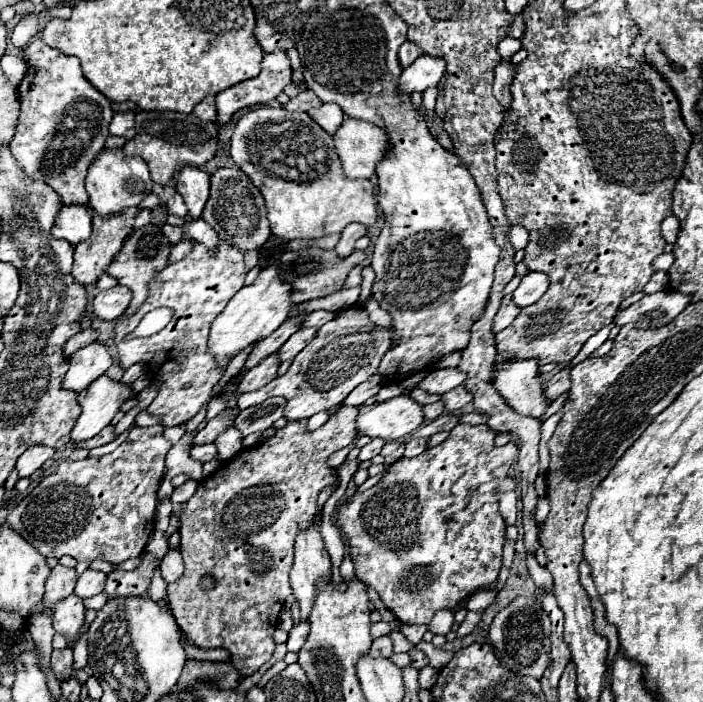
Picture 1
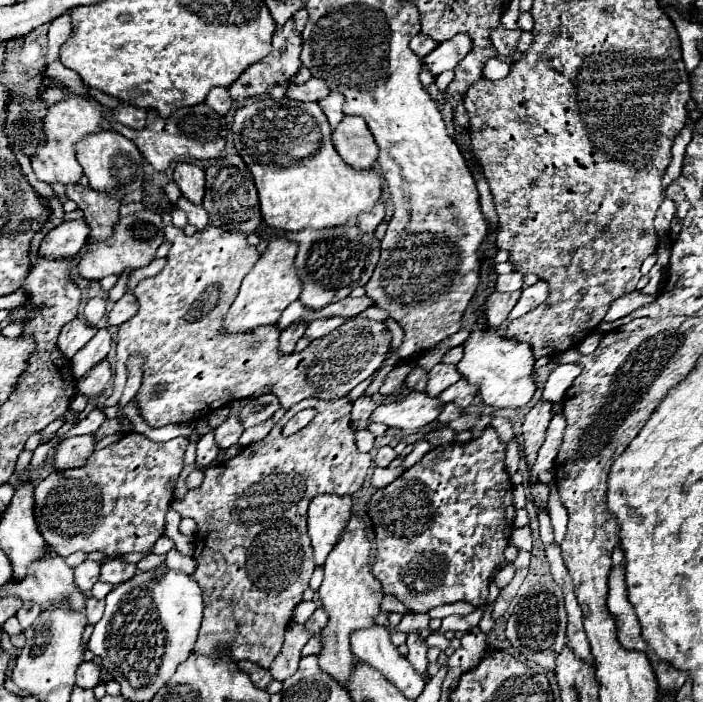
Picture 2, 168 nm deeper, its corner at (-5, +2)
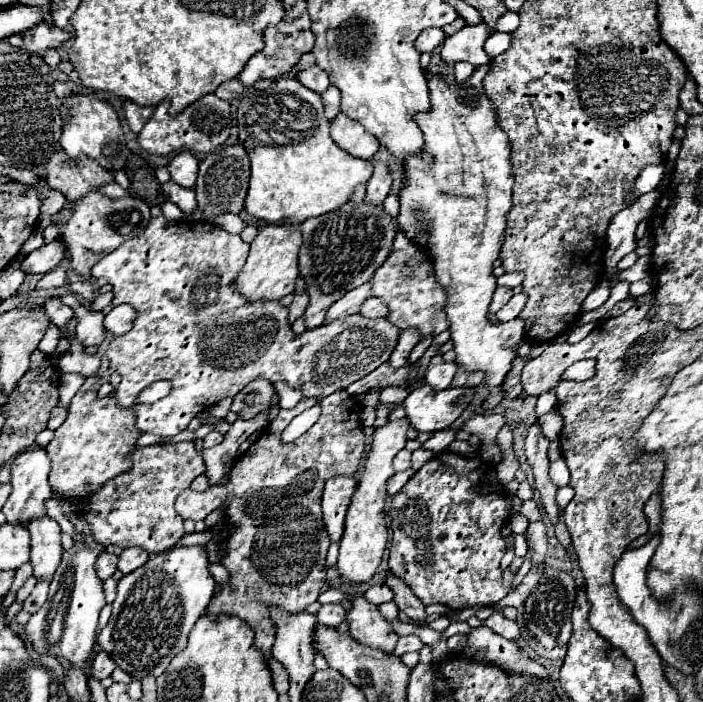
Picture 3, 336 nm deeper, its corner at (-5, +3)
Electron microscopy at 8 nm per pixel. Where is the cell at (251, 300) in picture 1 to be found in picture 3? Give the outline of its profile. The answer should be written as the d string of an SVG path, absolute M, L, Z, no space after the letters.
M268 224L260 228L258 236L250 244L250 256L238 274L234 288L250 302L280 302L284 296L294 294L298 278L298 250L302 244L302 232L292 224Z

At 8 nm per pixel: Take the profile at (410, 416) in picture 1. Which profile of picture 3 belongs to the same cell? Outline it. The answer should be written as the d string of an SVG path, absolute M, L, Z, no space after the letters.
M424 384L414 388L402 406L406 408L406 418L418 432L438 432L462 416L474 394L474 388L446 388L436 392Z

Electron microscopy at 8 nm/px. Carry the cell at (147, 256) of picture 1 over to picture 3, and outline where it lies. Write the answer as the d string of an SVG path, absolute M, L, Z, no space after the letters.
M90 192L86 198L82 198L80 202L76 202L70 208L72 208L72 218L62 228L60 238L64 240L66 250L70 254L72 270L76 274L80 274L84 280L92 280L90 266L98 264L98 260L102 260L102 256L110 254L114 248L118 248L118 244L124 244L126 240L146 232L146 222L150 222L148 204L142 202L140 198L132 198L132 196L112 200L112 198L106 198L104 194Z

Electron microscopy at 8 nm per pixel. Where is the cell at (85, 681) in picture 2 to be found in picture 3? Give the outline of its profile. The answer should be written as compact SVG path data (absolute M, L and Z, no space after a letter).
M98 652L96 658L92 660L92 666L90 666L90 676L96 678L96 680L102 680L102 678L108 678L114 670L114 662L106 656L106 652Z

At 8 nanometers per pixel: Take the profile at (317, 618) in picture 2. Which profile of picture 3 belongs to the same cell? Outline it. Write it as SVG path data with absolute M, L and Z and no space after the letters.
M324 604L316 614L318 624L324 626L338 626L346 618L346 610L340 604Z

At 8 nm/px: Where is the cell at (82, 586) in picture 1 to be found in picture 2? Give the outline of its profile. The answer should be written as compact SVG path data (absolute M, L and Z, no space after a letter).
M110 559L102 563L102 573L100 573L100 581L110 583L110 585L120 585L124 581L128 581L130 577L136 575L136 565L134 563L126 563L122 559Z

